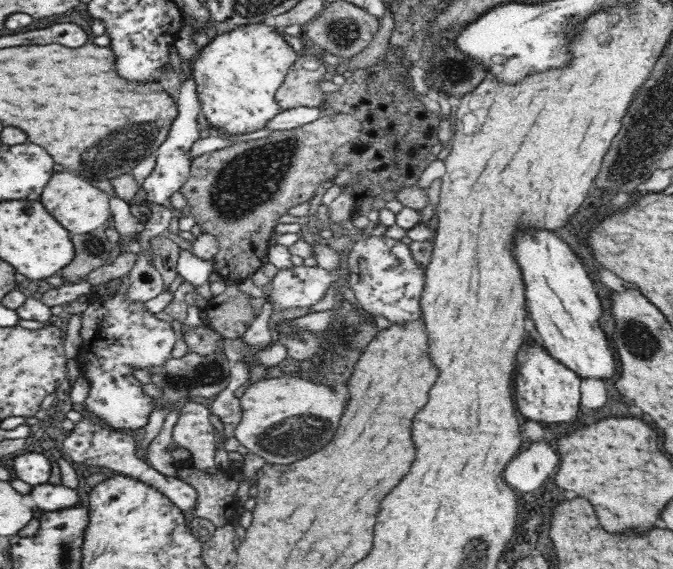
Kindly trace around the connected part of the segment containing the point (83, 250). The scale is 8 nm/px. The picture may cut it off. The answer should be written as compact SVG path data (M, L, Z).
M102 226L92 233L71 235L76 254L74 260L59 272L66 282L84 280L108 261L115 244L108 241L104 231Z

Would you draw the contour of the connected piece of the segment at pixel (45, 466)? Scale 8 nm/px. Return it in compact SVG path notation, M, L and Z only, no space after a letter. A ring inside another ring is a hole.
M35 449L27 454L20 454L12 462L12 473L26 484L36 486L50 482L53 459L43 451Z

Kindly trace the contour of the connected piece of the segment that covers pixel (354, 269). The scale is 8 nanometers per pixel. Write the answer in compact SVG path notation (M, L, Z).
M370 235L350 246L345 263L355 297L368 313L384 316L390 324L414 322L420 318L420 295L425 283L425 268L412 258L408 245L392 238Z

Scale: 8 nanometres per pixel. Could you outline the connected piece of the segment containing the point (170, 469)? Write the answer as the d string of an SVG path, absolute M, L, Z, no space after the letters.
M179 407L171 408L165 417L163 427L158 435L150 442L146 449L146 456L152 463L152 468L162 474L172 476L178 468L178 462L174 461L170 451L166 448L173 443L172 429L179 417Z

